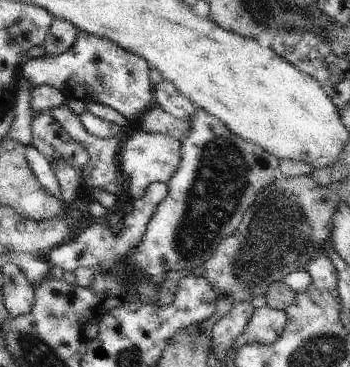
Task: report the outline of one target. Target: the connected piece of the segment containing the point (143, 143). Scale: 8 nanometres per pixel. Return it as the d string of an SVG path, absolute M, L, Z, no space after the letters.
M138 131L127 136L119 154L121 173L130 179L130 193L133 198L140 199L146 193L146 187L155 182L167 183L174 177L180 164L181 142L162 133Z

